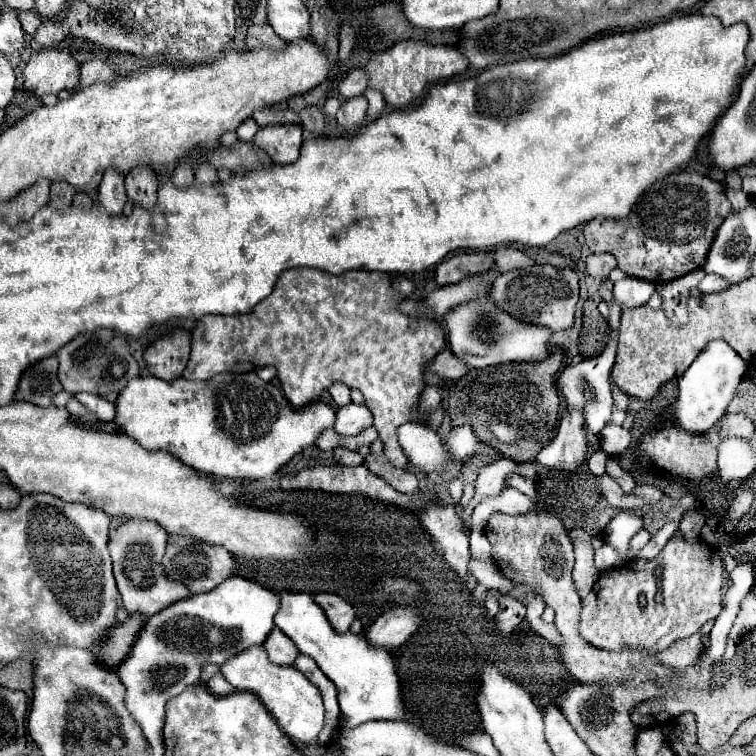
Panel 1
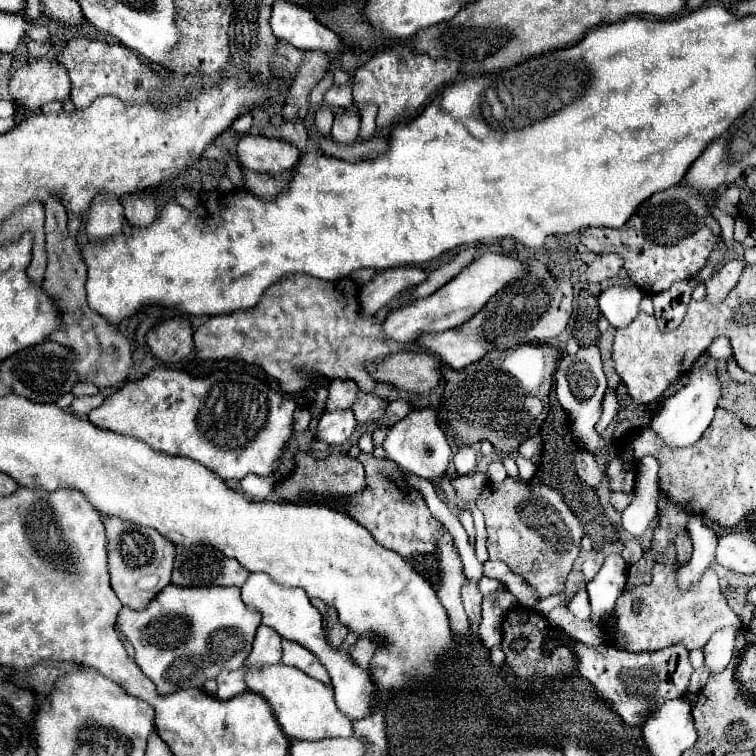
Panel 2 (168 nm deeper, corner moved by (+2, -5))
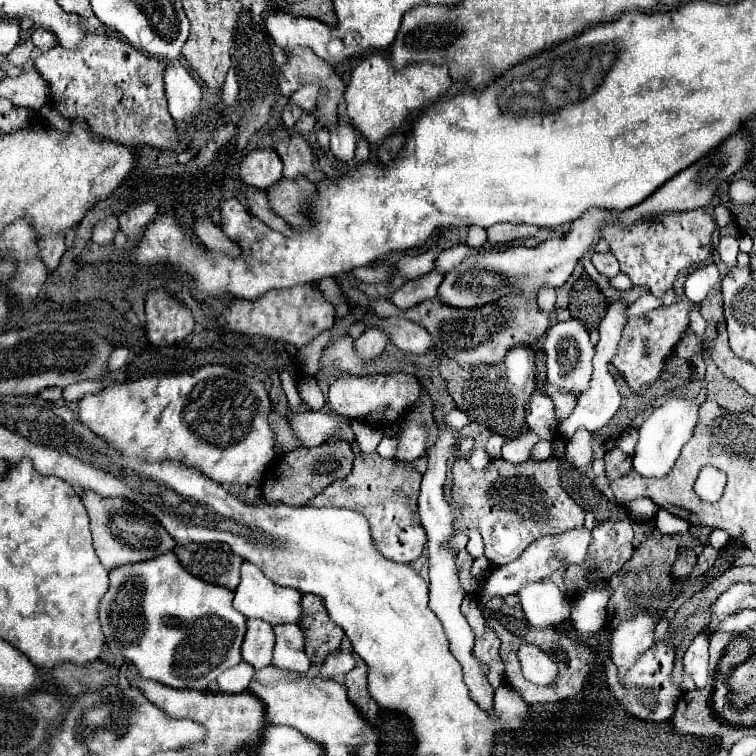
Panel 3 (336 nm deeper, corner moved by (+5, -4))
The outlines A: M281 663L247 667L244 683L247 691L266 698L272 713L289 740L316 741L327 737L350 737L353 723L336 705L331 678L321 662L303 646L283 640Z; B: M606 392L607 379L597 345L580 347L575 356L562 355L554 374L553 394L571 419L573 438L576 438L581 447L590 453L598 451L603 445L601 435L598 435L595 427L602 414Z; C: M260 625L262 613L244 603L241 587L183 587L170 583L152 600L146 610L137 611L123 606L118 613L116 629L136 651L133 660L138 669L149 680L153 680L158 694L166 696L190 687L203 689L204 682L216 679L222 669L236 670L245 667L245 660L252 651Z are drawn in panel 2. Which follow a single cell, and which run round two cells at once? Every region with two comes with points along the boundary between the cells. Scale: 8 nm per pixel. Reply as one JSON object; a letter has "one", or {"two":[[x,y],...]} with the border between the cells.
{"A":{"two":[[280,663],[296,667],[331,687]]},"B":"one","C":"one"}

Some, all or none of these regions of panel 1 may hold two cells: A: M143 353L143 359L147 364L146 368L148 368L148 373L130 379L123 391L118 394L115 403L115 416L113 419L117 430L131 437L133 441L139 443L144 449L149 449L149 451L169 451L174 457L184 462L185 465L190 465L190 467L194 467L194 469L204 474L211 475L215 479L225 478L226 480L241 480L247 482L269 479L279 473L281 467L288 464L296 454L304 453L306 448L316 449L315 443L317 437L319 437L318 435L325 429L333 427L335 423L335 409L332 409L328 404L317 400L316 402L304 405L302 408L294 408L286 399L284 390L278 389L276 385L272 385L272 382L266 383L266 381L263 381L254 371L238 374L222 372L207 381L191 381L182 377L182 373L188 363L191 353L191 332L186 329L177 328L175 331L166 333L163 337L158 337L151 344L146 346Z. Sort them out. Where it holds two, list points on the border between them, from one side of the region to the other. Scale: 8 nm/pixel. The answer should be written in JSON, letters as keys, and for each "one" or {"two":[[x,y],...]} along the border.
{"A":{"two":[[148,373],[166,380],[181,376]]}}

